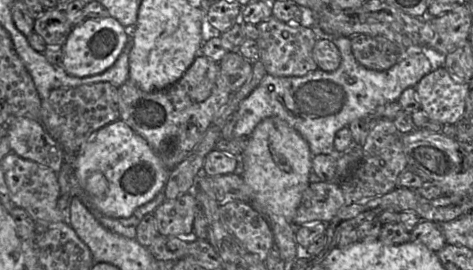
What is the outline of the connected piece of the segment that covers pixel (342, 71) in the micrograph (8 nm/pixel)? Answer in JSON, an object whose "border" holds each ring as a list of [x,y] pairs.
{"border":[[[315,25],[313,31],[317,39],[328,39],[336,45],[341,55],[339,67],[333,72],[316,69],[301,77],[266,74],[258,86],[240,102],[232,137],[249,137],[263,119],[277,117],[300,133],[307,141],[312,156],[333,155],[334,137],[338,130],[347,127],[355,119],[372,114],[381,105],[396,102],[405,89],[415,87],[437,66],[435,57],[430,61],[422,50],[413,50],[386,71],[370,70],[356,61],[350,38],[326,34]]]}

